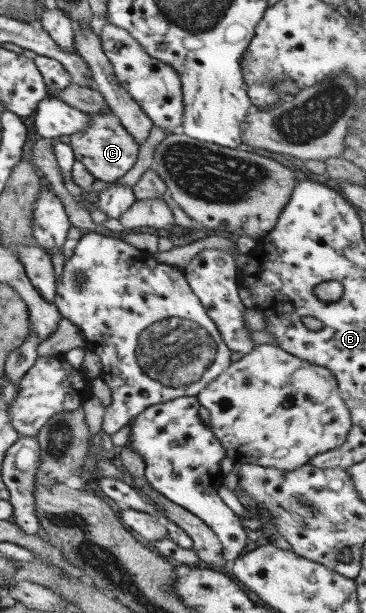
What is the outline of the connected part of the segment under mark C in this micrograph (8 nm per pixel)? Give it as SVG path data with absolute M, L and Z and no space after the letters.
M96 112L88 116L87 126L68 136L73 159L79 161L94 180L112 183L134 165L139 145L112 112Z

